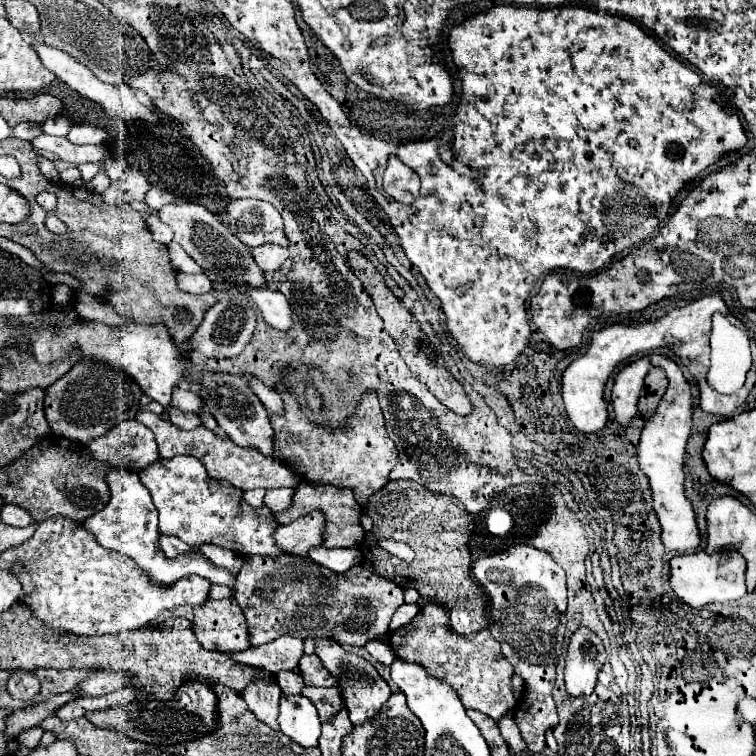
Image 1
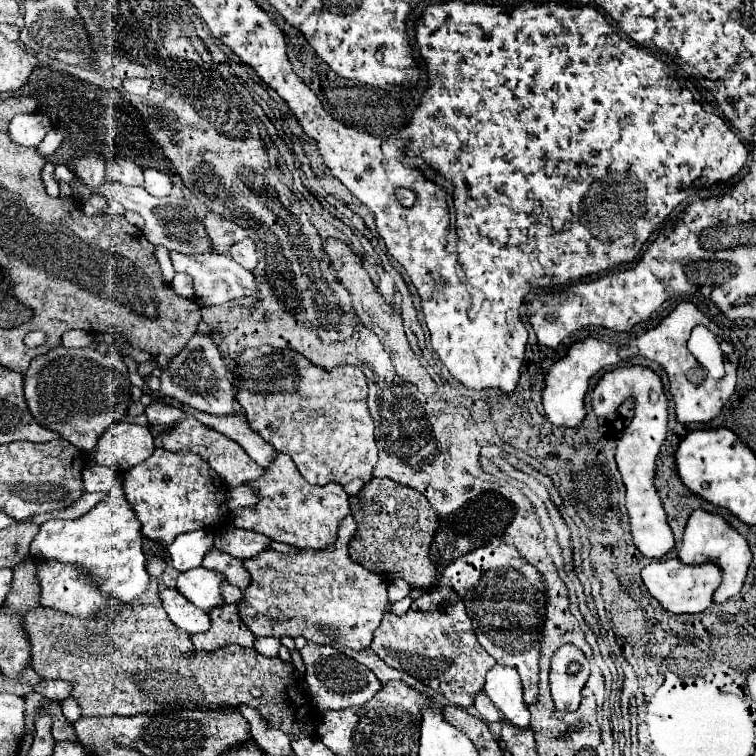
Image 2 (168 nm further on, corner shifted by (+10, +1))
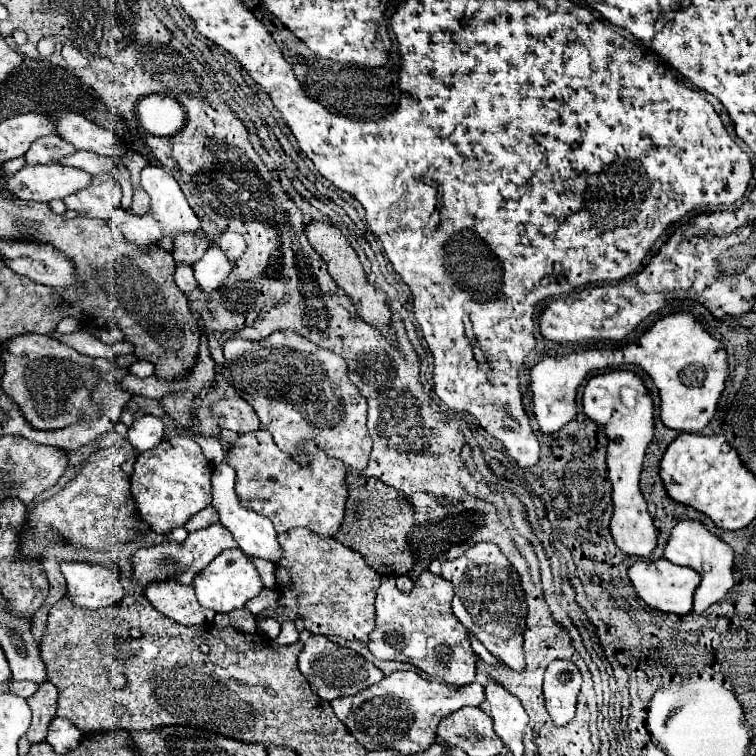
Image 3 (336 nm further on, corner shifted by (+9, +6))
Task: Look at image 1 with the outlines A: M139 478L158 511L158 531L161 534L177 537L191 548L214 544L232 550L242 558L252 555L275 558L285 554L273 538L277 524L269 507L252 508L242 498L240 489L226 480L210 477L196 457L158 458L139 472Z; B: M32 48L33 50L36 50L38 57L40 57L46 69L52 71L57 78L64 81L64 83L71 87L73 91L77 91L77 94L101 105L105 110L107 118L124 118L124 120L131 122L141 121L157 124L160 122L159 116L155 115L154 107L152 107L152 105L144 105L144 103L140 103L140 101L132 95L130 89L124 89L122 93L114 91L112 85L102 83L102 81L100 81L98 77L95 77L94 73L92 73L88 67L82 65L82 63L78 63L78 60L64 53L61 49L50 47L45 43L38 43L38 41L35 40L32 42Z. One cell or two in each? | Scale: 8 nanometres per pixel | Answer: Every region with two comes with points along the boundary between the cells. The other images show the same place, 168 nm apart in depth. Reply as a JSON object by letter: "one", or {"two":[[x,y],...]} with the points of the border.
{"A":"one","B":"one"}

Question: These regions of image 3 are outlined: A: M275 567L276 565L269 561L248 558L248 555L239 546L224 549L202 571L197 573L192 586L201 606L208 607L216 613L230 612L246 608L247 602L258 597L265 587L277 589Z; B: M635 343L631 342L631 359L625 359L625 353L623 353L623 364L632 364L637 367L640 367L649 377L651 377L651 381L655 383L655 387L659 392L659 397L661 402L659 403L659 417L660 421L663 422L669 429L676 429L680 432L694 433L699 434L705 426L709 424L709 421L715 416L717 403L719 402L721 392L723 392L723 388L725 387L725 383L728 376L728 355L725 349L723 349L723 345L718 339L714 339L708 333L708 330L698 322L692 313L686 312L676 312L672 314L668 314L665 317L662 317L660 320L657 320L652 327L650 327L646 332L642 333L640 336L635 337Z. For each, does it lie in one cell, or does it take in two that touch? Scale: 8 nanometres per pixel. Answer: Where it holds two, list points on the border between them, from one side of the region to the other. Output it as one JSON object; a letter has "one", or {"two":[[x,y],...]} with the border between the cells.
{"A":{"two":[[250,558],[258,572],[265,586]]},"B":"one"}

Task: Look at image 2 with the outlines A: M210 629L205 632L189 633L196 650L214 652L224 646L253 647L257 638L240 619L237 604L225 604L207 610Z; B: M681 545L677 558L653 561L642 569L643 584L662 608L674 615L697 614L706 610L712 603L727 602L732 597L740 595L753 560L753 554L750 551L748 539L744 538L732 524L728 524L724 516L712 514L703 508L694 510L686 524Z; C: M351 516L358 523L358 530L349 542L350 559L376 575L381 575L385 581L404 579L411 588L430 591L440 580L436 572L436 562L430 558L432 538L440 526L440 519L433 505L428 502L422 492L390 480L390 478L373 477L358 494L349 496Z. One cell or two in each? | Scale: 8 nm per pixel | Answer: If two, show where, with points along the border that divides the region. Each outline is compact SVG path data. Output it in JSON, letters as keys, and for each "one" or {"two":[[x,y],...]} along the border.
{"A":"one","B":{"two":[[678,557],[685,563],[711,560],[721,568],[722,580],[713,594],[713,602]]},"C":"one"}

